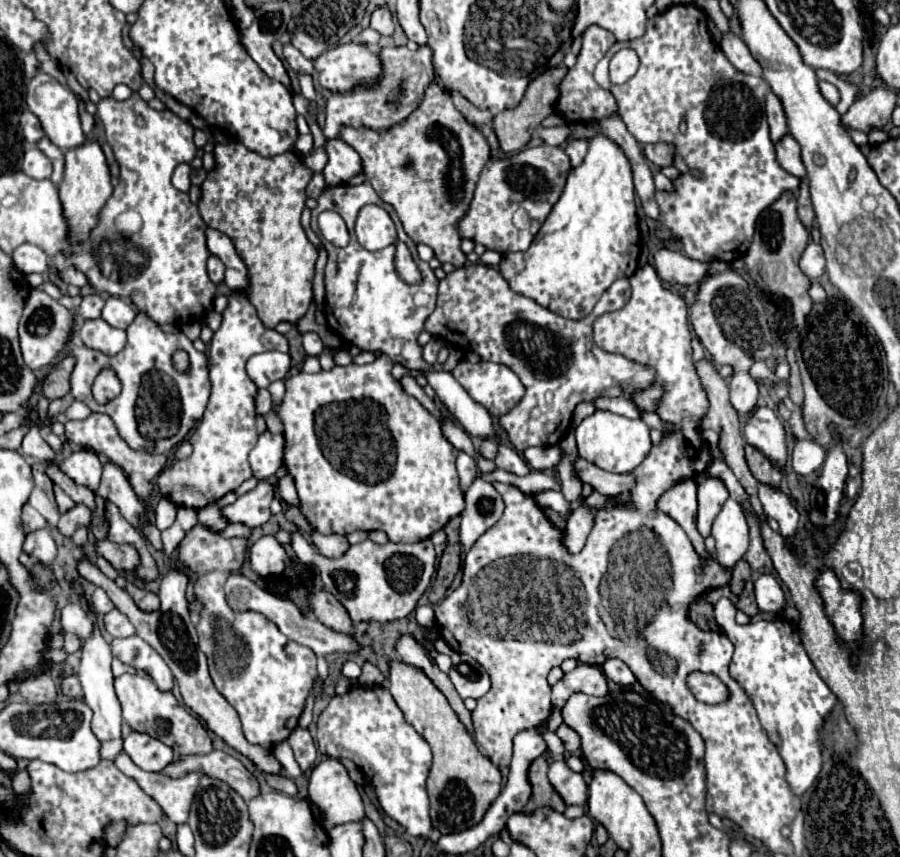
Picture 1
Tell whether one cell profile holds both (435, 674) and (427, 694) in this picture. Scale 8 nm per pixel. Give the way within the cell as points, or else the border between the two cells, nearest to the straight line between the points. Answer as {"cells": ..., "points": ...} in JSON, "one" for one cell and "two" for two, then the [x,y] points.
{"cells":"two","points":[[410,665],[420,669],[421,673],[426,674],[432,680],[433,685],[436,685],[436,688],[444,694],[452,708]]}

